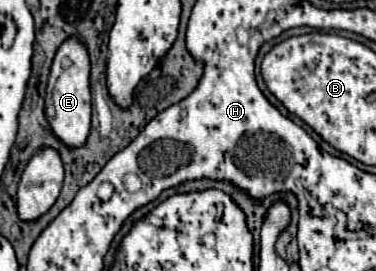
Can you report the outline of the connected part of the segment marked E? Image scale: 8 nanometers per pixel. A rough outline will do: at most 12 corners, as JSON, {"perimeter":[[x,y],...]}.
{"perimeter":[[69,36],[47,82],[45,114],[67,146],[91,128],[89,52]]}

